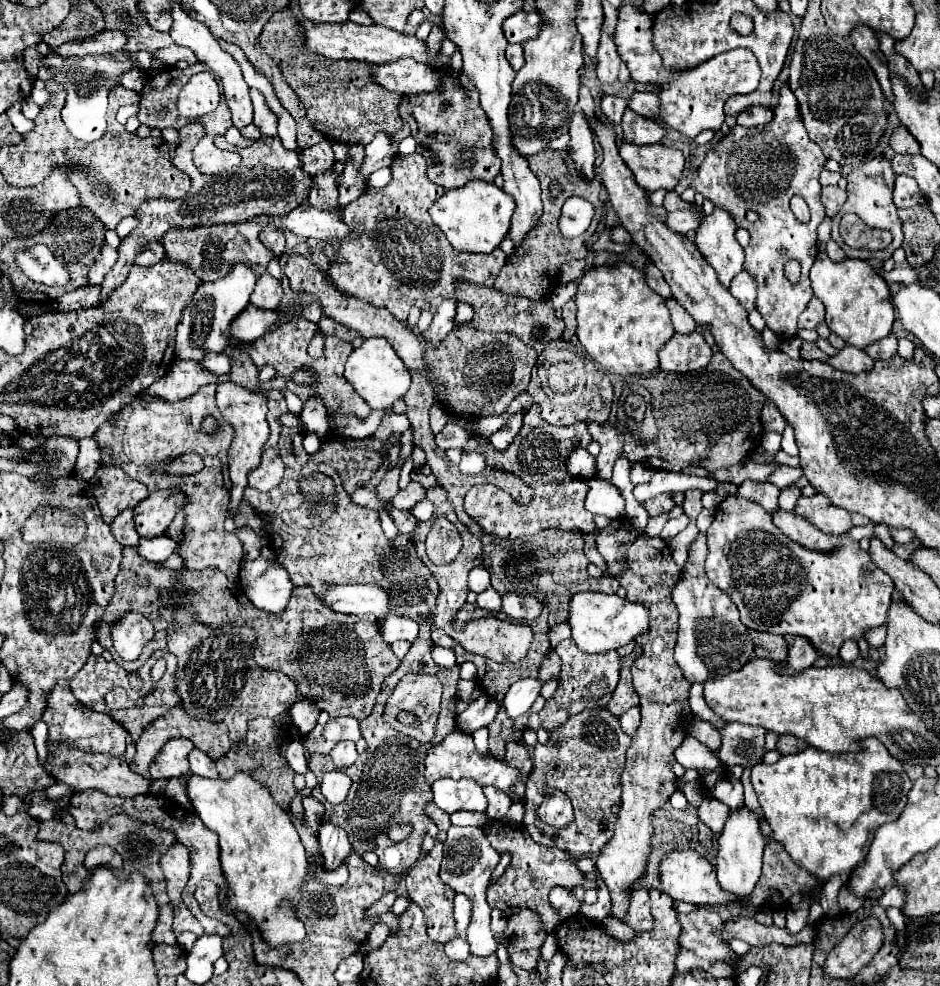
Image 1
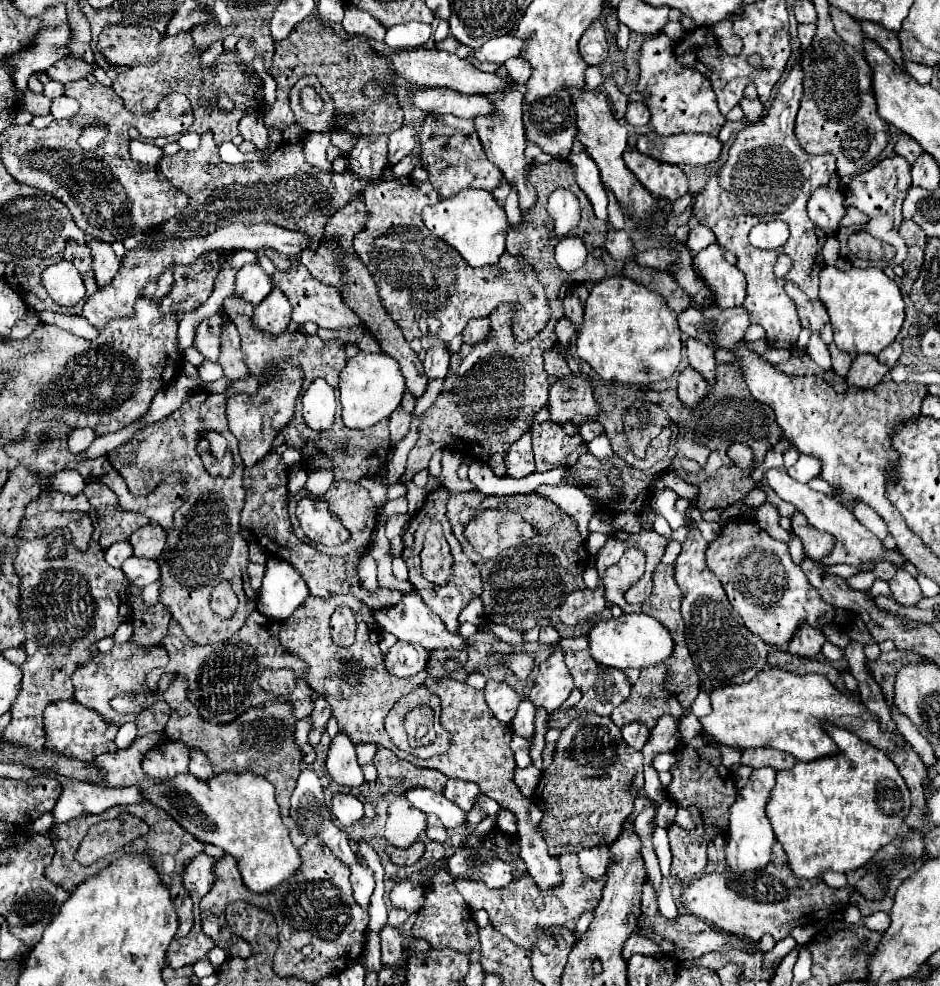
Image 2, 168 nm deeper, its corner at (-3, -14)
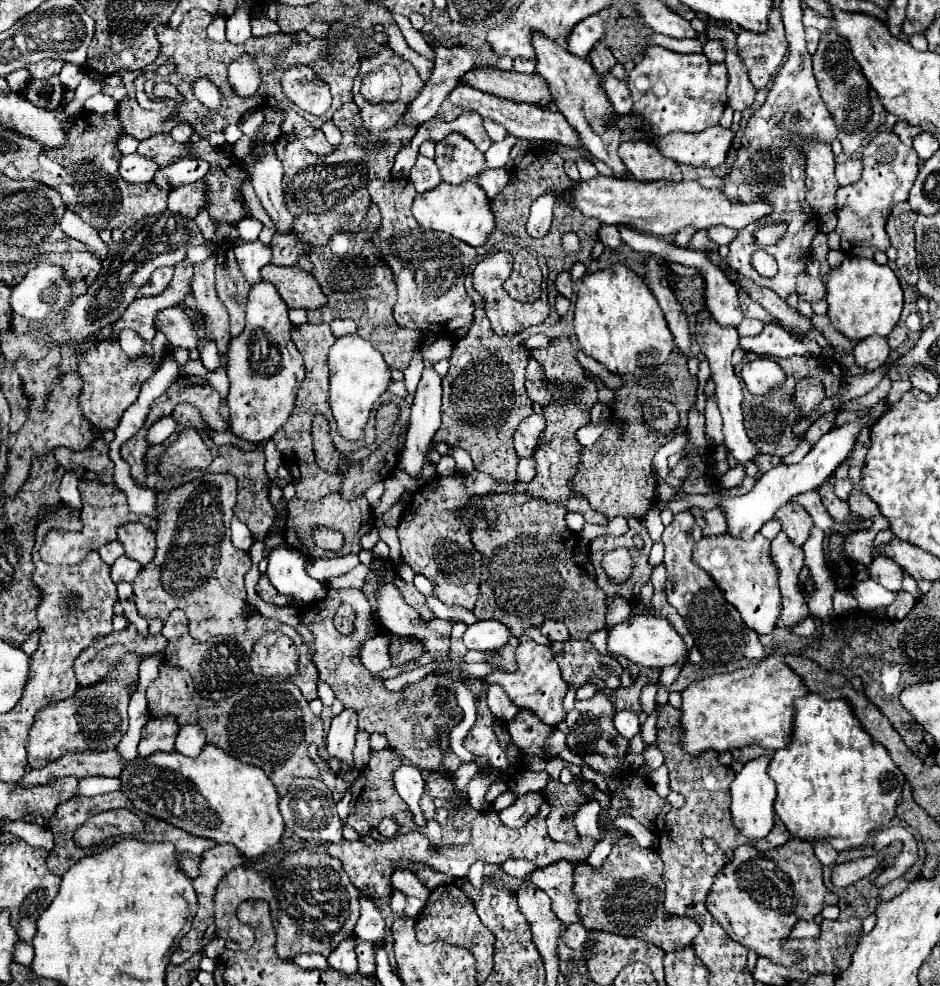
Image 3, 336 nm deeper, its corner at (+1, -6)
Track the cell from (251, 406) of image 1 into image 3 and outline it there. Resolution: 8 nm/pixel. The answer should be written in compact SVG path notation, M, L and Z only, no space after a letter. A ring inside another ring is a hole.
M259 281L251 285L245 307L245 329L231 339L227 349L231 431L251 443L267 441L281 429L293 411L297 391L305 379L305 365L291 341L291 323L283 303L271 283Z

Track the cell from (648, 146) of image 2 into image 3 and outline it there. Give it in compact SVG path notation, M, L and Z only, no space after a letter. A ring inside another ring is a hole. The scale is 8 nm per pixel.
M715 125L701 133L669 133L657 137L655 145L665 157L675 159L677 163L713 169L725 161L733 137L735 133L731 129Z

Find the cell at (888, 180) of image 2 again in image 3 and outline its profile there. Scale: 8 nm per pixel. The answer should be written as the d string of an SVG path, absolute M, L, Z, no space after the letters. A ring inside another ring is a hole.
M893 131L877 133L863 149L863 177L861 181L837 189L837 229L841 237L841 251L855 257L873 257L875 251L887 251L891 247L885 233L887 217L895 203L907 201L909 191L919 173L921 159L913 147L901 143Z

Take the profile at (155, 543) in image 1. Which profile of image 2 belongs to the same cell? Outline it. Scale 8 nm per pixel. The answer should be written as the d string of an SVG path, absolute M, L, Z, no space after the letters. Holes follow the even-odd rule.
M129 557L123 567L121 567L127 575L127 579L137 585L137 587L145 587L151 581L157 581L161 577L159 571L159 563L155 559L147 559L147 557Z

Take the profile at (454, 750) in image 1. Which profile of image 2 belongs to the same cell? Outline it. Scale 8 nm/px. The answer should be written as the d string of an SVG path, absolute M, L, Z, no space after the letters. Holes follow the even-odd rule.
M449 779L443 793L449 801L463 807L463 811L469 811L471 803L473 803L473 791L477 791L475 783L467 783L467 781L461 781L461 779Z

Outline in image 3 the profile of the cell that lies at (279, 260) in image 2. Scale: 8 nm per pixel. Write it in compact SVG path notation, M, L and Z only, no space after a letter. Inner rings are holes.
M275 235L271 241L273 263L277 265L295 265L301 255L309 255L311 245L303 243L299 235Z

